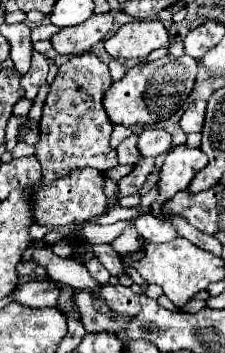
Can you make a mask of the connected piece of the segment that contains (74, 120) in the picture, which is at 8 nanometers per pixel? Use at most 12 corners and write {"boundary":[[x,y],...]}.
{"boundary":[[89,51],[59,65],[39,121],[45,183],[117,153],[111,79]]}

